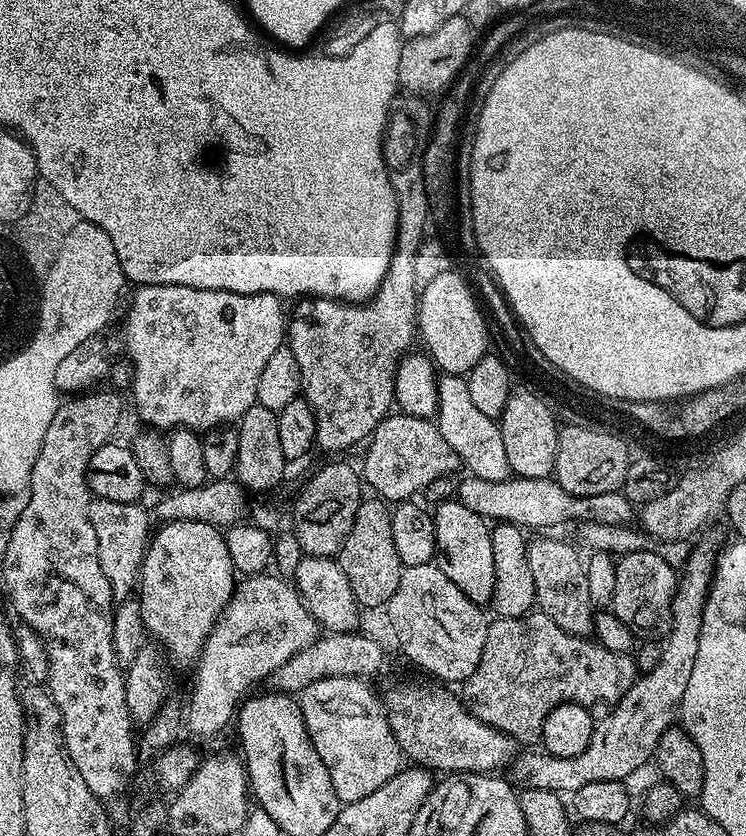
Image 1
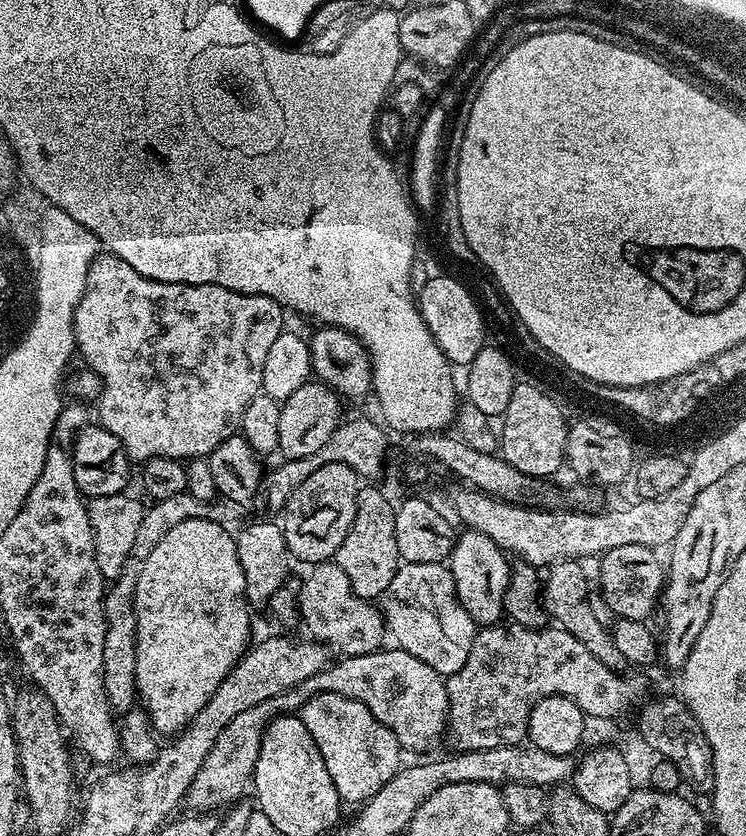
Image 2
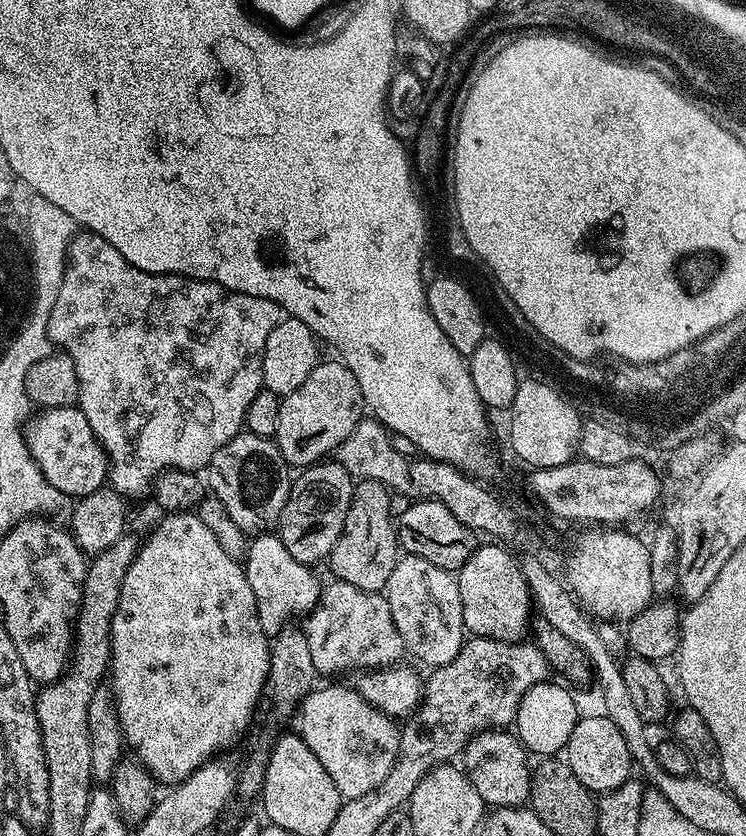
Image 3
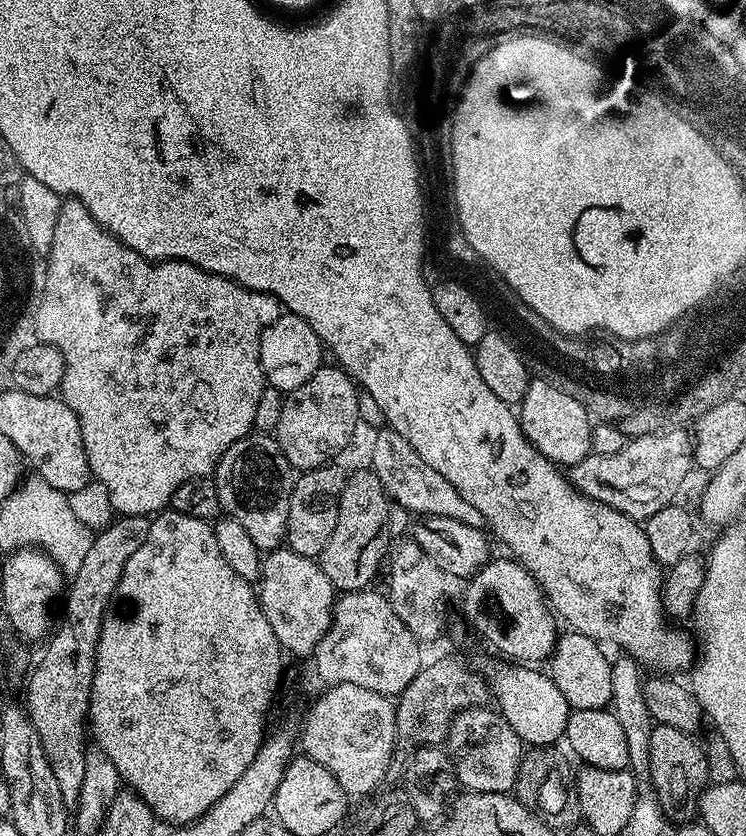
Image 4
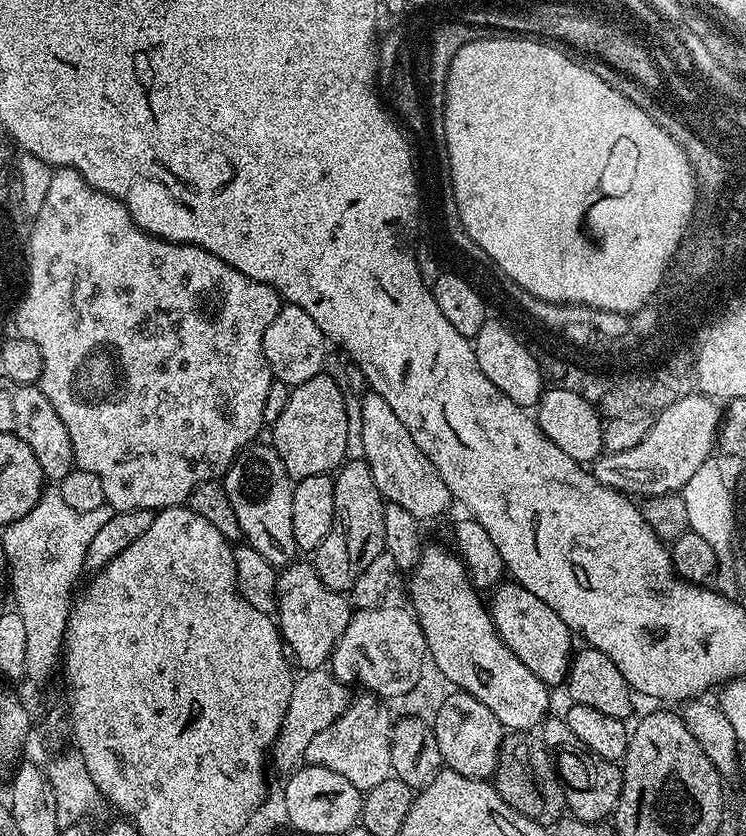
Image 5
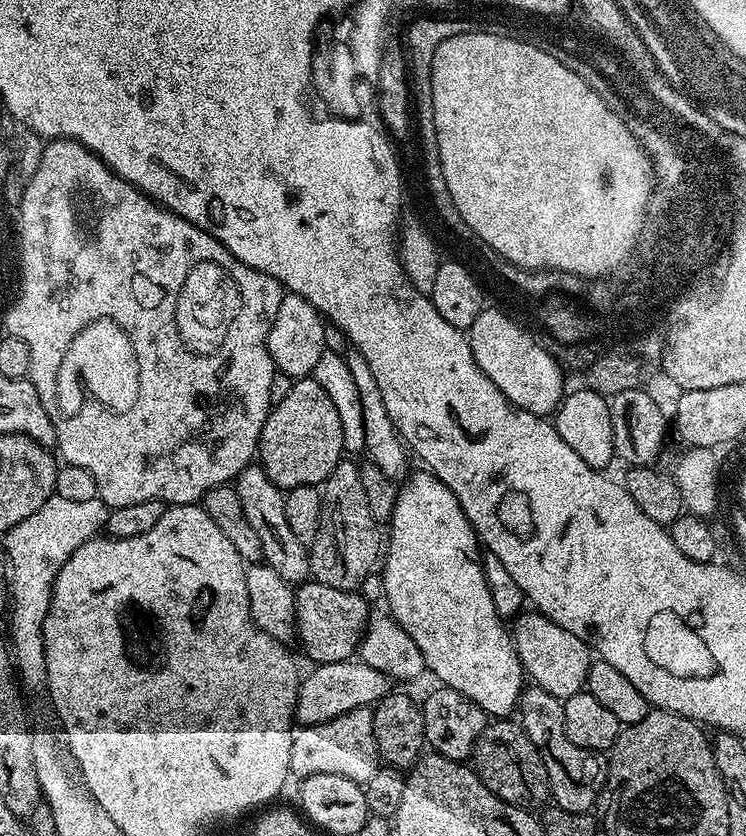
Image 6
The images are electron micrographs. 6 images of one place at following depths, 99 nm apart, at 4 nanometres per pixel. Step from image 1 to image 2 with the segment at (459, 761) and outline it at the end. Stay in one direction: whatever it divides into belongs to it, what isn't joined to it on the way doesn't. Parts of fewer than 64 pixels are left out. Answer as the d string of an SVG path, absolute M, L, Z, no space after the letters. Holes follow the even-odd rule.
M384 646L374 652L337 659L337 664L336 661L329 663L328 667L314 674L314 678L306 678L306 682L298 682L298 686L290 686L290 690L274 698L266 698L266 702L258 702L250 706L250 710L242 710L242 714L230 718L230 722L226 722L226 730L222 730L222 734L214 738L214 746L210 754L206 754L206 762L202 762L202 770L198 770L198 774L190 782L186 795L186 804L192 807L189 809L208 814L216 810L212 808L224 810L240 800L247 793L244 791L247 788L249 791L252 784L252 775L256 773L258 762L258 750L262 750L262 738L265 730L268 729L268 723L276 716L299 713L304 704L310 702L310 698L318 694L342 694L346 698L354 698L362 702L362 706L366 706L366 710L370 710L370 714L374 714L374 718L378 718L378 722L382 722L382 726L386 726L386 730L390 730L390 734L398 738L400 747L405 753L424 752L427 748L434 747L439 742L440 736L442 740L445 735L448 723L448 686L445 677L435 672L430 666L426 666L422 658L414 658L414 654L398 646L388 647Z

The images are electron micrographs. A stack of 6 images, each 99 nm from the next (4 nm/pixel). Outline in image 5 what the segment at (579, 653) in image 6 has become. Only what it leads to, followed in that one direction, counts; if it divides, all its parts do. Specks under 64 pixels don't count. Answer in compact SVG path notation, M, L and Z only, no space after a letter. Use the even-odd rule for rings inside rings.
M501 582L491 593L490 611L492 621L506 646L540 681L549 686L563 685L568 679L568 671L574 657L574 633L568 629L566 622L542 602L542 598L534 598L530 590L515 582Z

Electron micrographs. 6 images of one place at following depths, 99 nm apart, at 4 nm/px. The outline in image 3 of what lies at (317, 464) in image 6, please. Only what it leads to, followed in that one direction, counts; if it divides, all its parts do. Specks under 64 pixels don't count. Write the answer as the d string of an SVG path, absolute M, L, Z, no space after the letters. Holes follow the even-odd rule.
M331 359L325 364L324 361L318 362L314 370L310 370L306 382L280 401L278 430L274 439L288 465L296 470L303 470L331 457L366 416L358 378L354 378L352 371L339 359Z

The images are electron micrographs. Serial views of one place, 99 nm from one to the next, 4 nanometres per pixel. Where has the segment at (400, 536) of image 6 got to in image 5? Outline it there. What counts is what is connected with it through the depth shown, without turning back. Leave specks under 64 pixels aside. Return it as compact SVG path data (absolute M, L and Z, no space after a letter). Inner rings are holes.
M432 544L423 549L416 567L411 569L409 578L406 580L406 596L411 602L410 608L414 613L416 621L422 626L422 634L428 643L428 655L430 664L437 668L446 679L452 683L459 691L468 692L482 706L488 707L498 718L498 722L506 730L513 732L527 732L536 730L543 725L549 715L548 692L549 685L546 685L537 678L522 662L512 653L510 646L502 642L498 630L492 621L492 613L480 601L481 593L472 587L472 580L464 568L460 557L455 551L443 548L440 544Z

